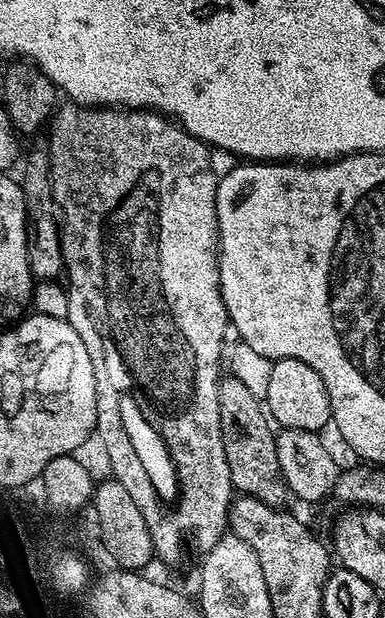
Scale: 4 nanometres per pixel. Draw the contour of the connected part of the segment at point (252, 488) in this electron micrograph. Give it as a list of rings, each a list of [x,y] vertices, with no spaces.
[[[228,375],[222,376],[219,387],[219,423],[223,427],[223,448],[234,490],[268,505],[284,506],[285,497],[288,498],[290,492],[280,471],[275,429],[266,406],[255,395],[251,395],[251,391],[247,391],[239,379]]]

